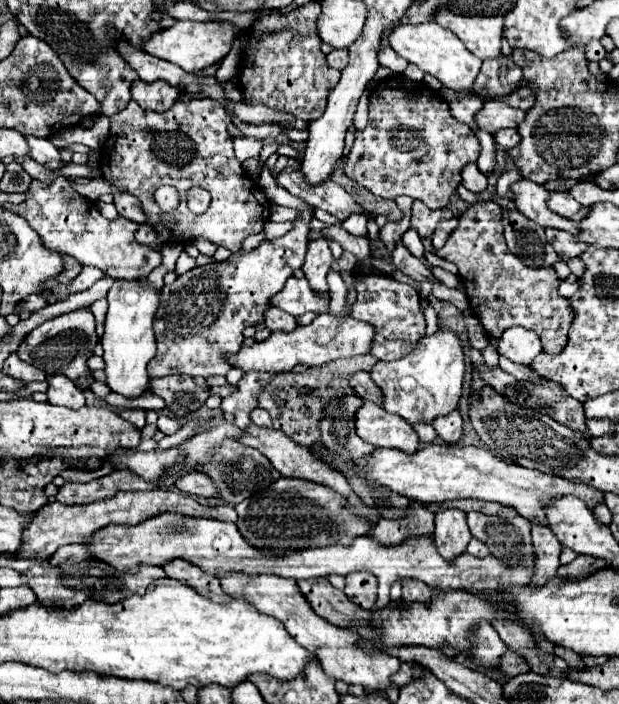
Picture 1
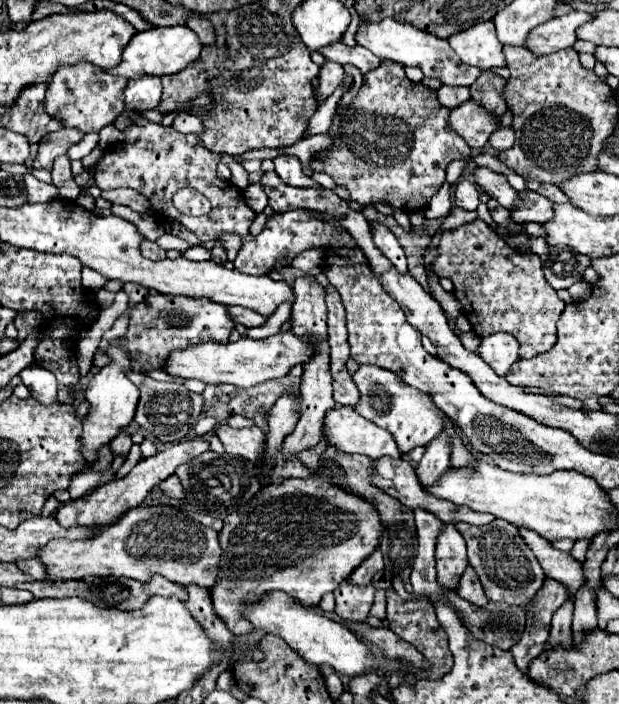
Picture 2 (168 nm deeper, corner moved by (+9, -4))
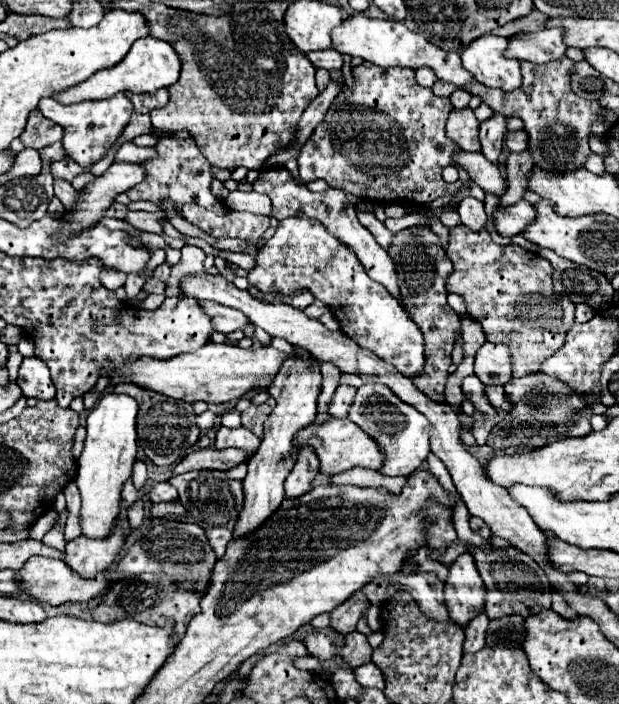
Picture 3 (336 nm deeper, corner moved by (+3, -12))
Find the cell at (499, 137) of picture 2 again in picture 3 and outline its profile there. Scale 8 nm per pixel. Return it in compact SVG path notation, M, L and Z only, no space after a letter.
M524 130L508 132L506 134L506 146L510 152L524 152L528 146L528 134Z

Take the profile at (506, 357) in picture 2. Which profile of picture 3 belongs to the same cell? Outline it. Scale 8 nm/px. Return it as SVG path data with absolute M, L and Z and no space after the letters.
M484 342L476 352L474 374L482 384L508 384L512 380L510 348L506 344Z

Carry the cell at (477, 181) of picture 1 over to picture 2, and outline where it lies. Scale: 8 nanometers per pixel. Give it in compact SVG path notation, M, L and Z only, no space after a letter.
M460 180L456 184L456 190L454 190L454 204L462 210L476 210L480 204L476 186L468 180Z

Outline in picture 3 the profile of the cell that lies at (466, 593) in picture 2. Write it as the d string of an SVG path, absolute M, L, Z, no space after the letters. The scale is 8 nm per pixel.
M480 612L478 618L474 618L464 630L466 632L466 642L464 642L466 652L478 652L480 648L484 648L486 628L488 628L488 616L486 612Z

